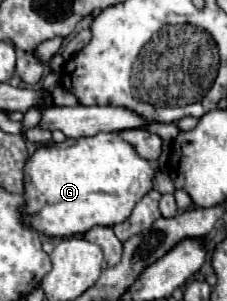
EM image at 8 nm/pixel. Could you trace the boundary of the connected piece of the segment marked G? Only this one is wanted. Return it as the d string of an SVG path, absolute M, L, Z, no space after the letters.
M99 132L91 138L67 138L65 142L61 144L47 144L47 146L41 146L31 158L29 162L25 164L25 200L29 202L29 206L25 206L25 214L31 216L31 226L37 226L39 232L47 234L47 236L59 236L59 238L67 238L67 236L73 236L73 234L83 234L85 230L93 228L93 226L115 226L115 224L121 224L129 218L131 210L135 208L135 204L147 194L153 190L153 178L155 178L155 168L151 166L151 162L147 162L145 158L141 158L133 146L129 146L129 142L125 142L119 134L113 134L113 132Z

